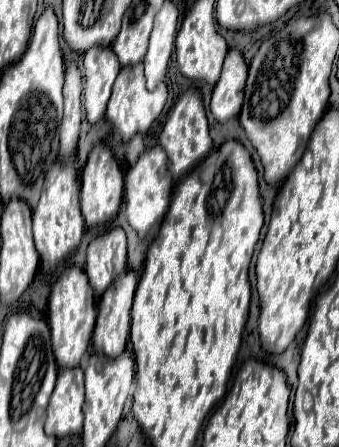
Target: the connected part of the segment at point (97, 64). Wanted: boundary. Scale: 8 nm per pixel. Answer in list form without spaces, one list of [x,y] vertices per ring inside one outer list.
[[[92,47],[84,53],[84,107],[90,123],[96,123],[104,117],[112,83],[118,73],[120,61],[110,47]]]

